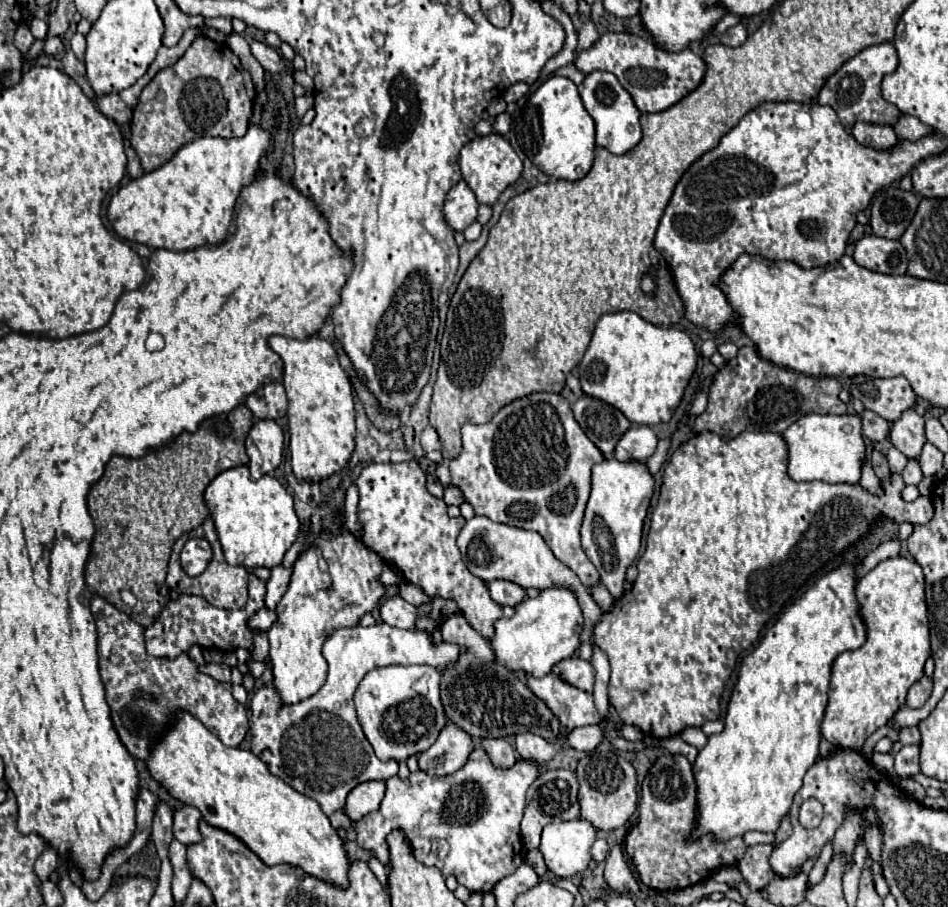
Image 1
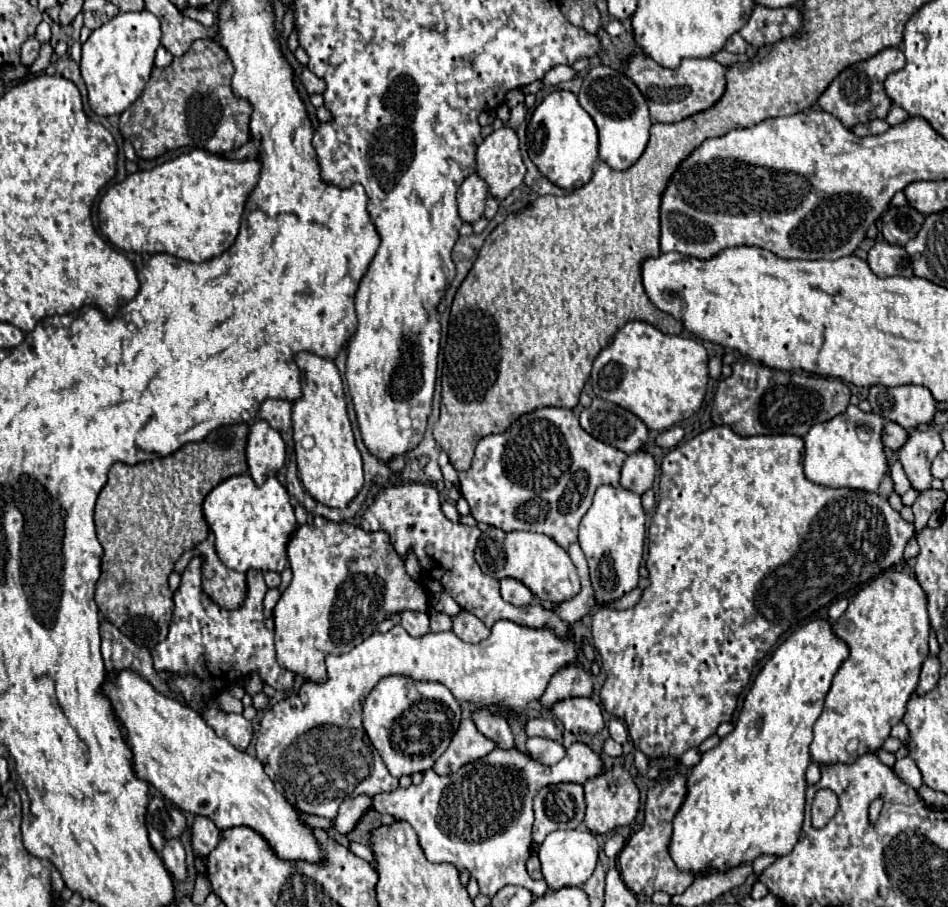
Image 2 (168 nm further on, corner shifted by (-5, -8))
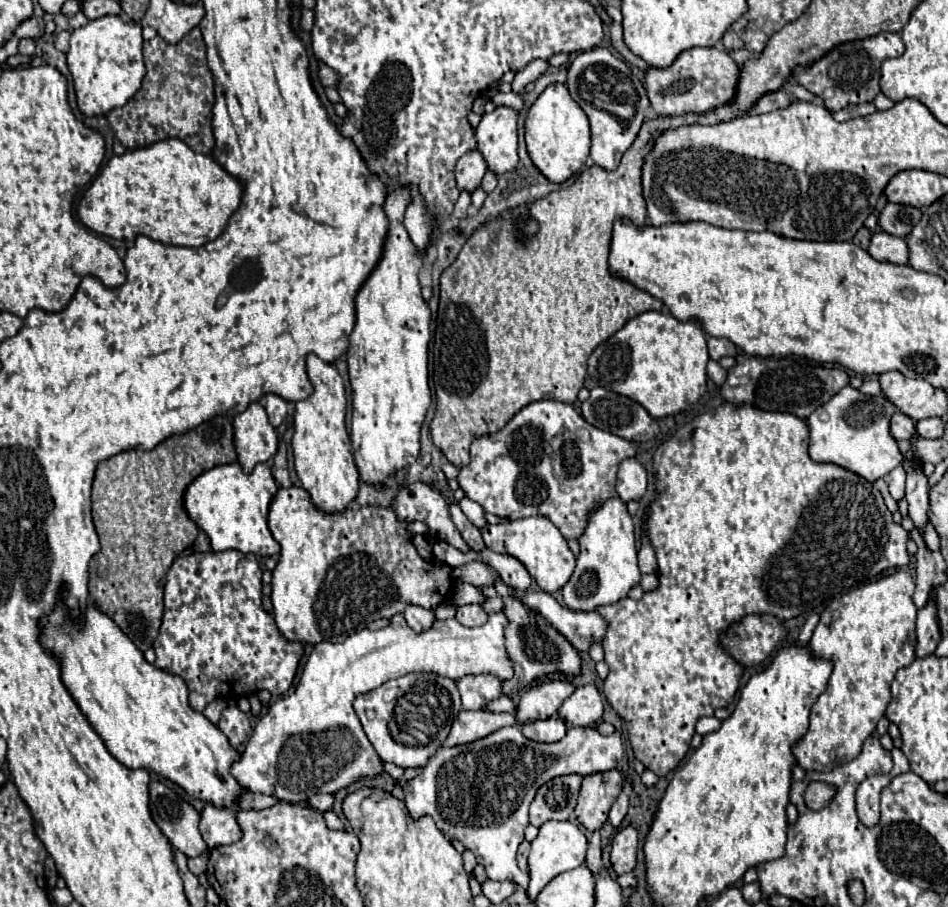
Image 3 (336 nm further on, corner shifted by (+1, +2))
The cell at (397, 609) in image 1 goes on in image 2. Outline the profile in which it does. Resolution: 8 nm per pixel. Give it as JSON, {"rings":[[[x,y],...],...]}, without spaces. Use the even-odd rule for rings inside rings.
{"rings":[[[404,611],[402,615],[402,627],[412,635],[412,637],[422,637],[430,631],[430,619],[428,613],[420,611]]]}

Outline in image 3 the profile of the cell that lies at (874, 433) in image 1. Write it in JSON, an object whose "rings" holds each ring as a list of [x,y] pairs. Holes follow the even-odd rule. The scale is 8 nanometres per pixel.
{"rings":[[[896,411],[890,419],[890,433],[894,439],[902,441],[902,439],[910,439],[914,435],[914,421],[910,417],[906,417],[904,413]]]}

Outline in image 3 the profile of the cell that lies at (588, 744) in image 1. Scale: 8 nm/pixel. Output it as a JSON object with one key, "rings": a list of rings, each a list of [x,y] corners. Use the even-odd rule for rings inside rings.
{"rings":[[[502,693],[502,697],[498,697],[498,701],[492,701],[486,709],[488,711],[494,711],[494,713],[510,713],[510,715],[516,715],[516,703],[510,697],[506,697],[504,693]]]}

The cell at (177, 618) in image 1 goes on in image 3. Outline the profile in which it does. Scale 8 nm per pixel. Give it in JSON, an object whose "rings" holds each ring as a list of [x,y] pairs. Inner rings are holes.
{"rings":[[[222,551],[186,553],[172,563],[166,575],[164,617],[160,635],[154,641],[154,653],[154,665],[158,669],[184,679],[190,693],[190,707],[194,711],[204,711],[204,707],[216,697],[248,697],[258,689],[268,689],[272,697],[284,695],[292,687],[304,647],[282,641],[272,617],[262,609],[262,569],[258,557],[252,553]]]}

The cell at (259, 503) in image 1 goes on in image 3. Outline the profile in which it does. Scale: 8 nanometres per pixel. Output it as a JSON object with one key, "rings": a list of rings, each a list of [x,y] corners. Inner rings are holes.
{"rings":[[[228,463],[228,465],[218,465],[206,473],[202,473],[202,477],[196,477],[188,489],[186,489],[186,511],[190,515],[190,519],[210,537],[212,549],[214,551],[228,551],[228,549],[236,549],[240,553],[254,553],[258,557],[272,557],[280,553],[280,545],[274,541],[270,529],[268,529],[268,513],[270,513],[270,503],[274,499],[274,495],[278,493],[278,485],[272,477],[272,471],[266,463],[256,465],[254,471],[250,475],[246,475],[240,467],[240,463]]]}

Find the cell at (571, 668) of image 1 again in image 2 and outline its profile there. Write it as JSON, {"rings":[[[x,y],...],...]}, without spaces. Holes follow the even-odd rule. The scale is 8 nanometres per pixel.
{"rings":[[[568,665],[550,679],[540,703],[546,709],[552,709],[554,703],[564,701],[568,697],[590,697],[592,695],[592,679],[582,667]]]}

